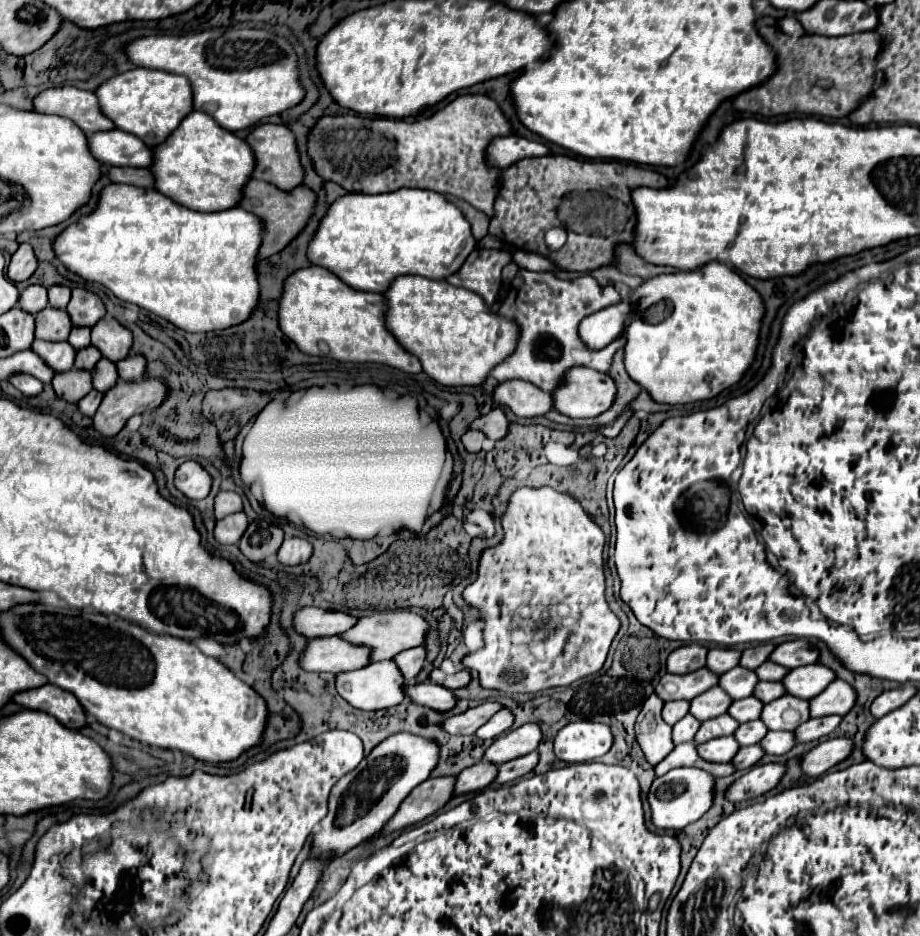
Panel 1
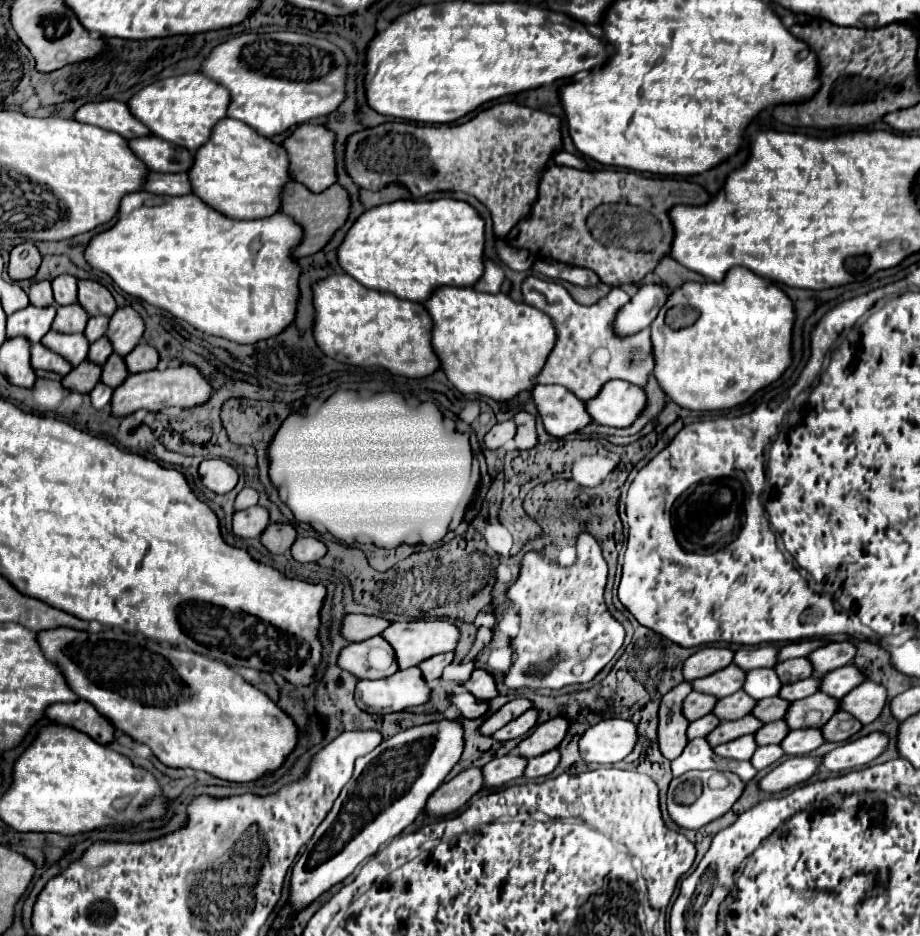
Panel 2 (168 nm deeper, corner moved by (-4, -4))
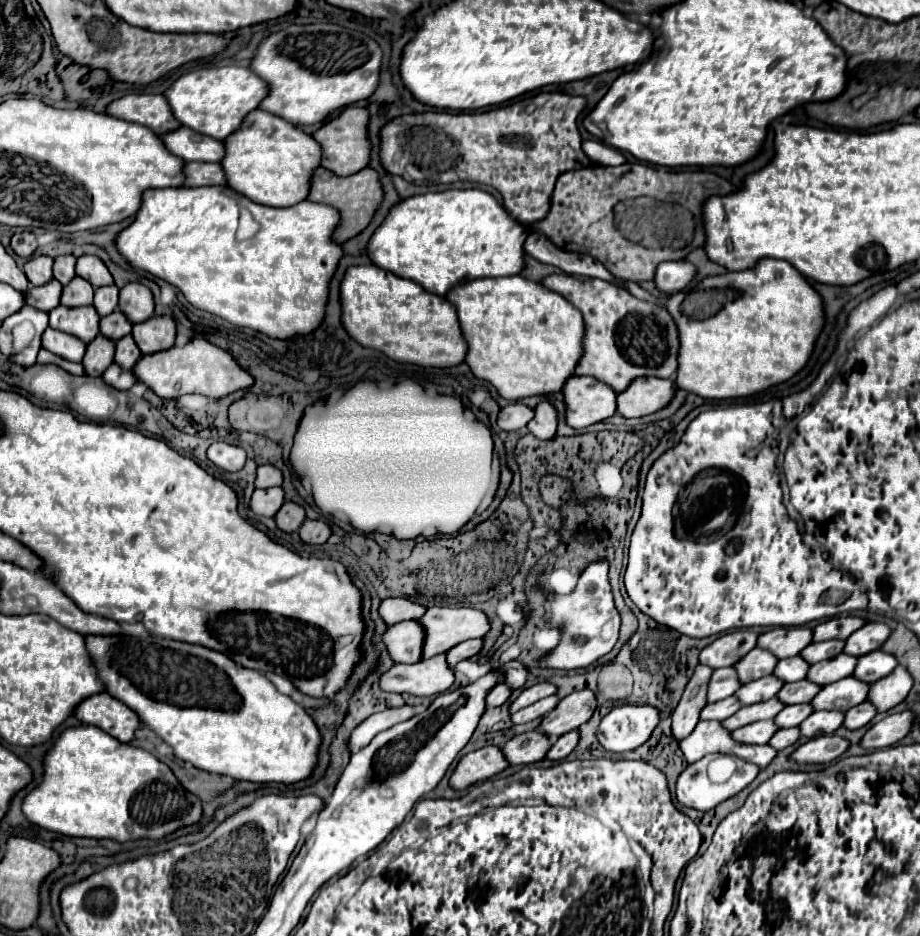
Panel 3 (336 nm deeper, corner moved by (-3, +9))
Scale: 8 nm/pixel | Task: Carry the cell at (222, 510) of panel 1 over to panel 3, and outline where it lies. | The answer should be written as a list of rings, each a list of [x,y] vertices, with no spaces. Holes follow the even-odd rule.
[[[259,466],[257,468],[257,478],[255,478],[255,488],[271,488],[271,486],[281,486],[283,476],[281,470],[275,466]]]

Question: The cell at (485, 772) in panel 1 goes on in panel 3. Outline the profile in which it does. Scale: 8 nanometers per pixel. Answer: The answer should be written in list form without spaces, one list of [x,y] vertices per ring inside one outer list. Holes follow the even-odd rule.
[[[533,730],[533,732],[523,732],[519,736],[513,736],[509,742],[501,746],[501,750],[509,764],[527,766],[543,760],[549,746],[551,746],[549,738],[543,732]]]

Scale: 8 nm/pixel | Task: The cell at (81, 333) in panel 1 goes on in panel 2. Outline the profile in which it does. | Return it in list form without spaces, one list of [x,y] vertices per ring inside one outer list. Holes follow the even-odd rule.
[[[96,315],[96,317],[90,317],[90,319],[88,319],[88,325],[86,325],[84,335],[88,337],[90,343],[98,341],[98,339],[106,333],[108,321],[110,321],[110,317],[106,317],[106,315]]]

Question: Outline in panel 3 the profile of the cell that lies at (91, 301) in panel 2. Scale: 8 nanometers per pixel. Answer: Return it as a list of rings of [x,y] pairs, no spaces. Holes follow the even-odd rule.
[[[81,256],[77,258],[77,276],[91,282],[93,288],[113,286],[113,276],[109,274],[107,266],[97,256]]]

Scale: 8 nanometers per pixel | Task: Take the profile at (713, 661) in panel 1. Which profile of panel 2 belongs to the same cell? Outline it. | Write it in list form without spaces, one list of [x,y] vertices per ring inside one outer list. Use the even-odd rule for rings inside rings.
[[[766,645],[766,647],[748,647],[748,649],[740,649],[734,655],[734,663],[744,669],[762,669],[762,667],[776,667],[776,651],[778,647],[774,645]]]

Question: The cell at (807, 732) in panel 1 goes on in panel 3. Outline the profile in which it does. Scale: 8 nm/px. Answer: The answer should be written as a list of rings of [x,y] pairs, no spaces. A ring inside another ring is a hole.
[[[861,702],[861,704],[857,704],[857,706],[853,706],[853,708],[849,708],[849,710],[845,712],[843,726],[845,726],[847,730],[857,730],[857,728],[865,726],[867,722],[871,722],[875,714],[877,714],[875,706],[871,706],[869,702]]]

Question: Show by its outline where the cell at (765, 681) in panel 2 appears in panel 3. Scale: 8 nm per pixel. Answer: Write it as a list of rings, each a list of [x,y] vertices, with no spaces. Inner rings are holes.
[[[795,656],[795,658],[785,658],[785,660],[779,660],[775,670],[773,670],[773,676],[779,678],[781,682],[797,682],[797,680],[803,680],[803,674],[807,674],[807,662],[803,662],[803,658]]]

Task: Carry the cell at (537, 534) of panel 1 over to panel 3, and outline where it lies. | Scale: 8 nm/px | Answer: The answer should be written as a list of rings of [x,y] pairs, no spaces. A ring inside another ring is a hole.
[[[607,560],[591,562],[579,576],[577,586],[569,594],[555,594],[545,592],[545,620],[551,626],[559,626],[561,640],[559,644],[545,656],[537,660],[539,668],[553,668],[553,670],[577,670],[587,668],[597,658],[605,656],[613,650],[619,638],[619,612],[615,610],[609,580],[607,580],[609,564]]]

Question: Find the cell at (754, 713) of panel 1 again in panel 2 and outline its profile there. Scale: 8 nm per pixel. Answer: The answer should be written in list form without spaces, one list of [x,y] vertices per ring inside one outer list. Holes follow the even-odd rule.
[[[768,697],[768,699],[760,699],[758,701],[758,705],[754,707],[752,715],[756,719],[760,719],[762,723],[772,723],[772,721],[784,719],[788,707],[790,707],[788,701],[784,701],[780,697]]]

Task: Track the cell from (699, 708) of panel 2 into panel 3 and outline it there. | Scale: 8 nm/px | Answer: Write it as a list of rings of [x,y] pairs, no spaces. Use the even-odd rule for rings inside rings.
[[[717,668],[711,674],[709,686],[707,686],[707,702],[717,702],[723,698],[733,696],[733,692],[739,688],[739,680],[735,678],[733,668]]]

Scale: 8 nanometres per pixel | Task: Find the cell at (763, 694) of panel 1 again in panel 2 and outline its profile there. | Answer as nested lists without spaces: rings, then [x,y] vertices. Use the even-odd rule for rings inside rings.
[[[814,673],[814,677],[784,685],[780,691],[780,697],[786,701],[796,701],[796,699],[804,699],[808,695],[814,695],[820,689],[820,679],[822,679],[822,675]]]

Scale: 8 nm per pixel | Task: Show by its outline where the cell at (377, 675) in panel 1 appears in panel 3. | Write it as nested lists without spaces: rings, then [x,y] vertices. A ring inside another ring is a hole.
[[[443,654],[443,658],[429,658],[415,664],[395,664],[379,676],[379,686],[383,690],[387,688],[387,692],[397,692],[397,694],[409,692],[413,696],[435,696],[449,690],[453,686],[453,680],[455,680],[453,670],[445,664],[445,654]]]

